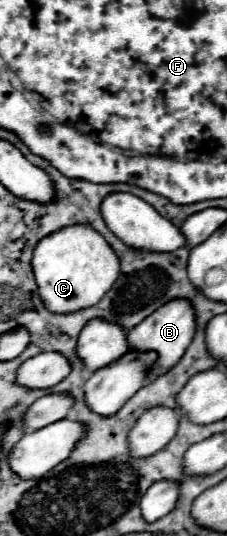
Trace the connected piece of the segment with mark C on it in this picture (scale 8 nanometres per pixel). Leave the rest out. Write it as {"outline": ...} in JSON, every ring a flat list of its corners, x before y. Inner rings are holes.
{"outline":[[74,224,60,228,50,236,44,236,36,244,32,268,46,308,64,314,100,302,120,274,120,260,104,236,100,232,94,232,90,224]]}

